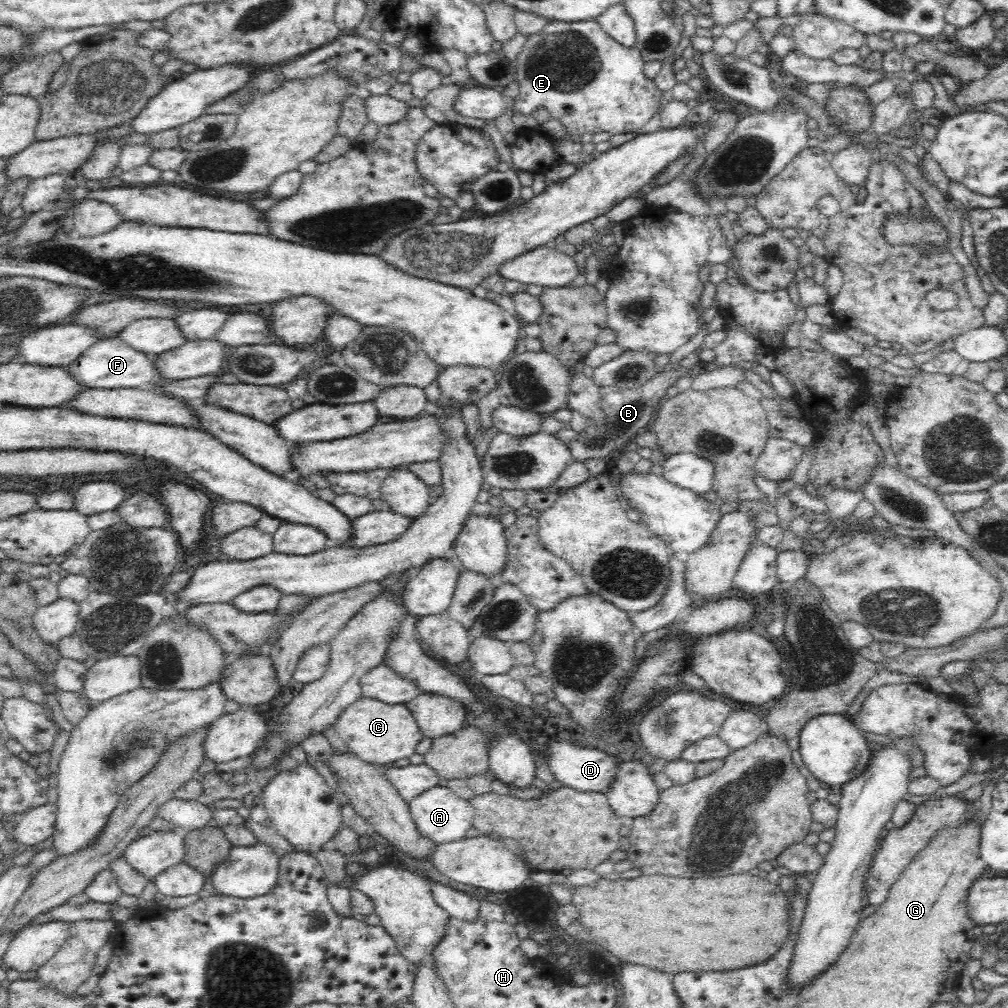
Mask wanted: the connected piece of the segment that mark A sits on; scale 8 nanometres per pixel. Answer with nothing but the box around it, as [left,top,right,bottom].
[408,785,474,844]

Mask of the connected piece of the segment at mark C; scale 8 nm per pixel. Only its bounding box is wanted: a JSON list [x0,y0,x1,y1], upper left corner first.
[323,697,423,765]

